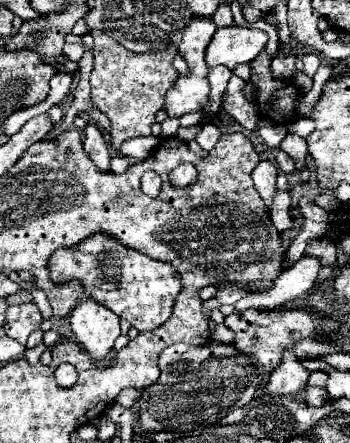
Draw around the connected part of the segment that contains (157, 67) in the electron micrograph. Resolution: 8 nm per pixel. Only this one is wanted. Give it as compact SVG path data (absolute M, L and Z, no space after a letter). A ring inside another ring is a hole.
M90 31L90 35L94 37L94 69L90 75L92 101L112 121L110 143L112 149L118 151L126 139L152 135L154 117L162 109L164 95L178 77L178 71L172 67L172 57L178 51L176 45L168 45L154 53L132 53L102 31Z

